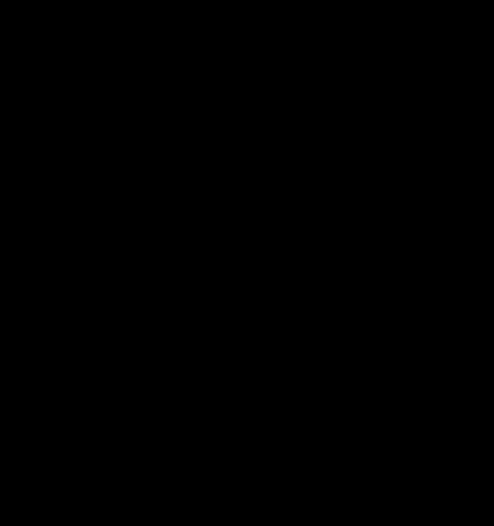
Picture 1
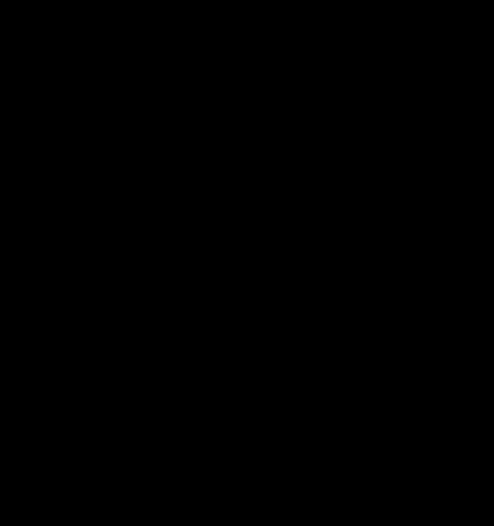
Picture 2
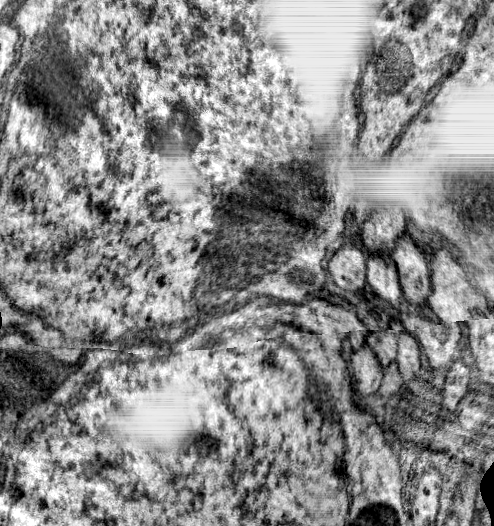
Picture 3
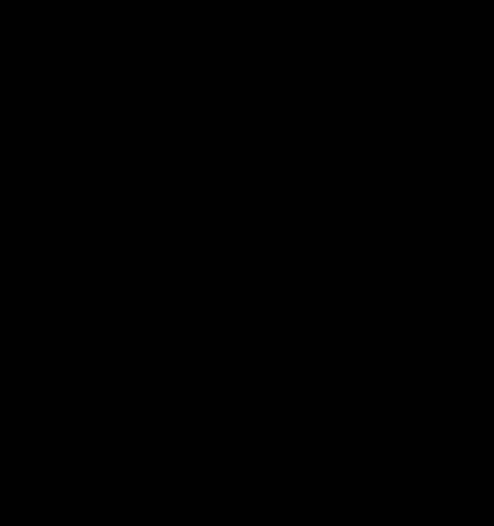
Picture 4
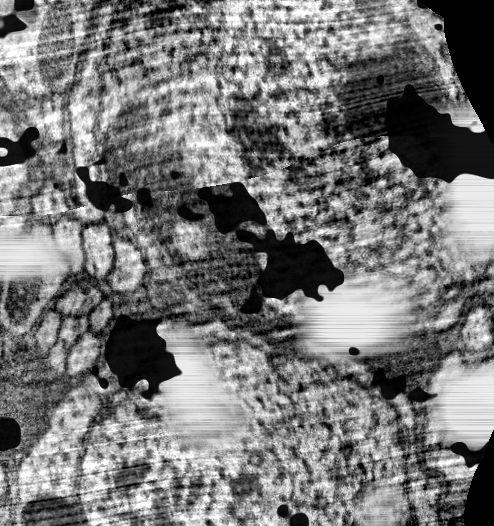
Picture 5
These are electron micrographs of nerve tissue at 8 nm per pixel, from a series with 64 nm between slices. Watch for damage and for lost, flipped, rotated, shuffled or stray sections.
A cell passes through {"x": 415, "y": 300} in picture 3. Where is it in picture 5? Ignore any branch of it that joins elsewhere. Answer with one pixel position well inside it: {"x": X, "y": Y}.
{"x": 69, "y": 232}

